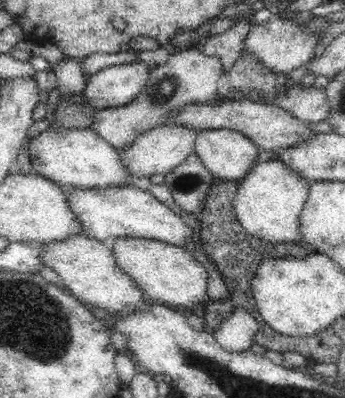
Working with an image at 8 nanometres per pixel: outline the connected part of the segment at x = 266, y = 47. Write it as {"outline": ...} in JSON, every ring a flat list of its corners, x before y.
{"outline":[[277,19,274,22,259,23,250,27,244,40,244,47,252,55,256,55,275,75,289,76,296,68,300,68,302,64,310,61,317,42,318,40,315,40,313,36,303,32,300,20,282,21,282,19]]}

